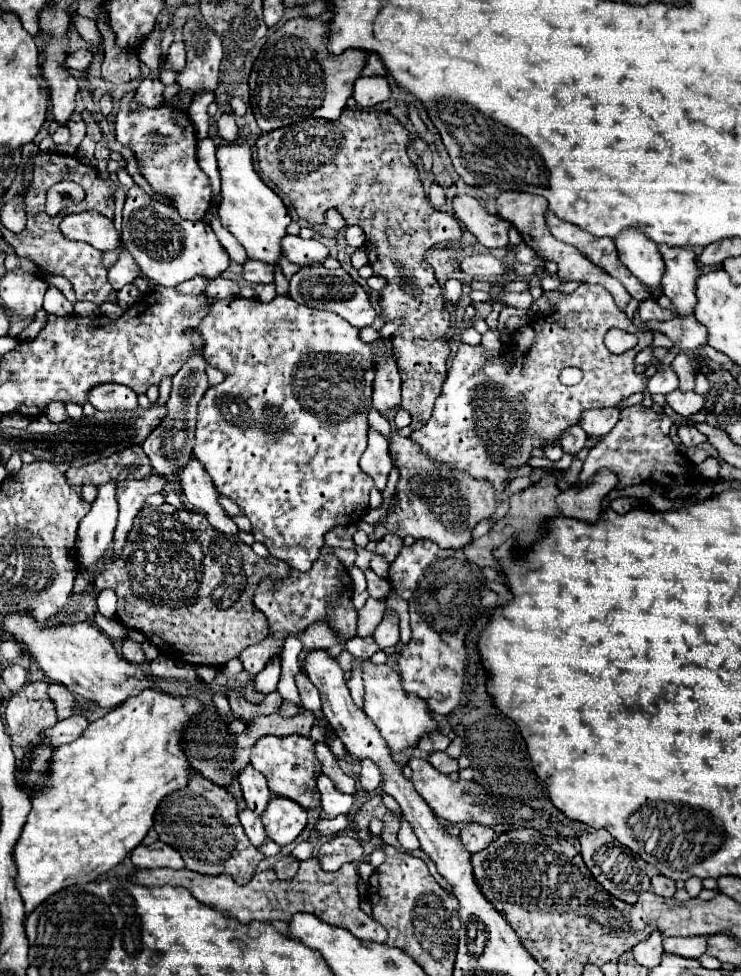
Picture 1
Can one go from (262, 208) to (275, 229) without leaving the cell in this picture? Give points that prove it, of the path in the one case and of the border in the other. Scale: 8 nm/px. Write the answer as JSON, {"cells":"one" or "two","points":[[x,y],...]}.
{"cells":"one","points":[[264,219]]}

